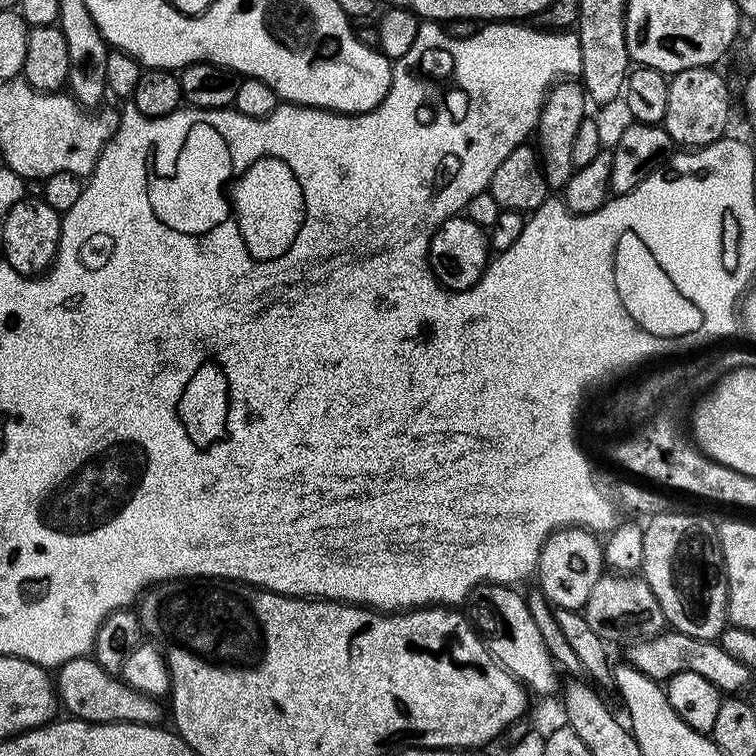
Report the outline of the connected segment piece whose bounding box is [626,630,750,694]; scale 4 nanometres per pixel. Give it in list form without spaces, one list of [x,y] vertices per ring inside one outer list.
[[[665,630],[649,640],[637,640],[626,656],[627,663],[633,664],[642,674],[646,674],[657,682],[666,682],[674,674],[689,672],[702,674],[706,682],[710,682],[722,694],[740,694],[748,684],[750,670],[738,658],[730,658],[726,650],[716,640],[690,638],[690,634],[682,634],[675,630]]]

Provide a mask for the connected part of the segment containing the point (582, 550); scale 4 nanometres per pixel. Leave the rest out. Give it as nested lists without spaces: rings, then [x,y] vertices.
[[[559,528],[548,537],[540,551],[538,577],[540,576],[540,588],[549,600],[549,605],[583,609],[594,582],[606,572],[604,544],[596,540],[599,539],[586,528]]]

